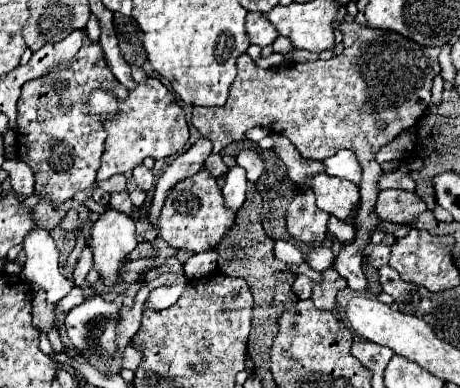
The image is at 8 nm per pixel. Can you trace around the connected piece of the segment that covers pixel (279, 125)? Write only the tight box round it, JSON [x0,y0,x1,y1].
[192,21,440,291]

